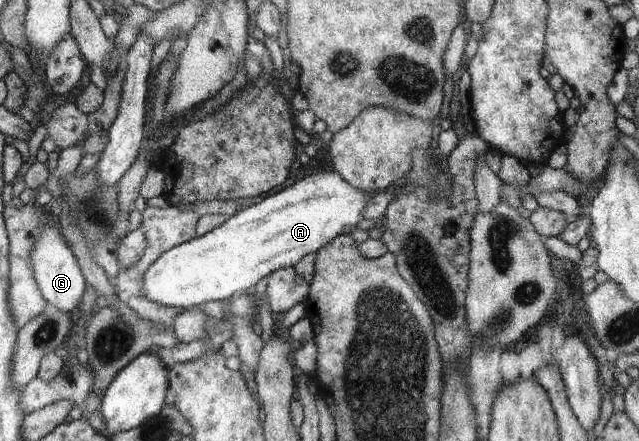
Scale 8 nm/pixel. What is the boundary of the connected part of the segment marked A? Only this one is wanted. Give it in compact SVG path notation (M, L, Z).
M335 170L314 172L290 187L263 198L260 203L240 209L208 234L195 237L163 253L144 273L144 294L159 305L189 310L205 302L227 299L239 291L256 291L274 271L293 268L305 255L318 252L343 234L345 227L356 227L364 218L365 207L371 203L374 195L375 193L368 194L353 187Z

